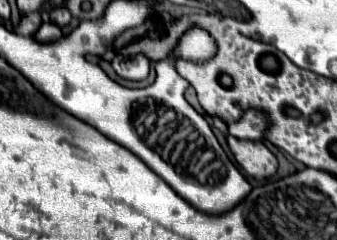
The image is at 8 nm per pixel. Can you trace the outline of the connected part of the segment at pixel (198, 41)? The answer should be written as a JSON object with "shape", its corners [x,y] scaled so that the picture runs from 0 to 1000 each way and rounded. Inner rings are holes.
{"shape":[[[593,113],[564,121],[528,179],[522,229],[564,254],[605,254],[641,221],[635,163]]]}

